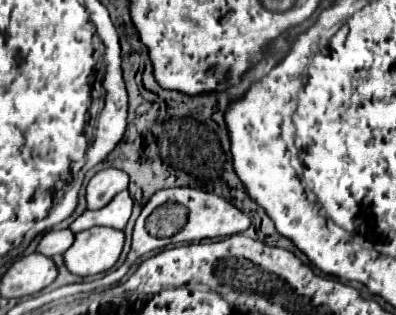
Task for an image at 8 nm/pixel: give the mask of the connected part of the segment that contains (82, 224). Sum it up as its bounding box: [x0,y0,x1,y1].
[70,190,132,234]

